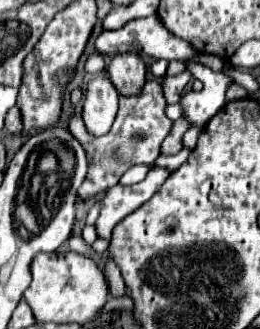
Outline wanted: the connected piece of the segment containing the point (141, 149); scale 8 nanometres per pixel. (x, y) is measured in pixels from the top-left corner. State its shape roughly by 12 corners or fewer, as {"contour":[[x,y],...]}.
{"contour":[[158,81],[120,97],[102,137],[80,109],[68,129],[90,161],[80,199],[108,191],[132,165],[154,165],[172,129]]}

